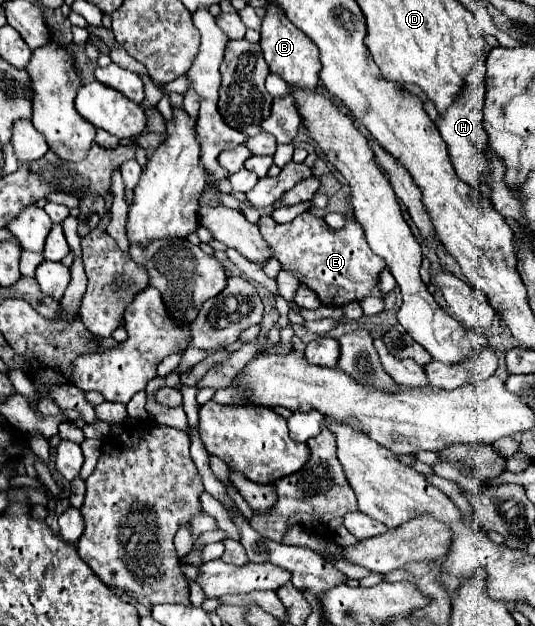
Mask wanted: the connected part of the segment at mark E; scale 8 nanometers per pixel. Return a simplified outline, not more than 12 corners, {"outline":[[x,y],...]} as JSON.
{"outline":[[346,215],[257,225],[282,267],[324,305],[382,297],[386,263]]}

